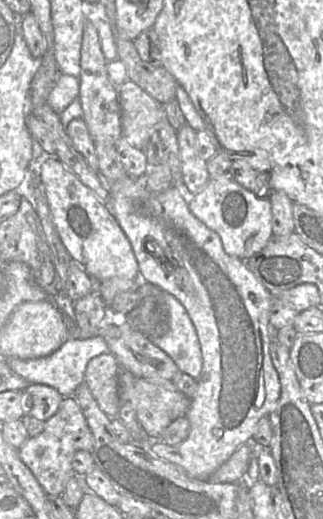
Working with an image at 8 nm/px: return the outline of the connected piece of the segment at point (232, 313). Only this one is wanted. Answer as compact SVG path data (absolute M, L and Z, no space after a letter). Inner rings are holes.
M126 176L116 183L109 186L109 201L107 203L111 212L114 214L117 222L122 228L130 241L135 258L138 262L140 279L152 284L164 292L174 296L186 309L198 336L202 353L202 369L197 380L197 390L190 403L190 409L187 412L187 417L190 422L190 431L187 438L178 445L167 445L160 439L150 439L146 436L140 440L140 447L149 450L156 457L176 464L184 469L184 471L192 478L199 480L207 480L231 455L244 443L253 441L252 436L255 432L255 427L263 416L268 416L277 405L280 397L281 384L279 375L273 366L270 350L272 341L272 331L269 324L270 309L275 299L275 296L267 290L263 284L255 277L255 275L246 266L243 260L228 255L224 249L219 235L209 229L203 222L197 219L189 210L188 203L182 197L178 187L172 186L162 193L153 193L147 190L144 181L139 178ZM148 240L155 241L162 249L163 259L149 253L146 250L146 242Z

